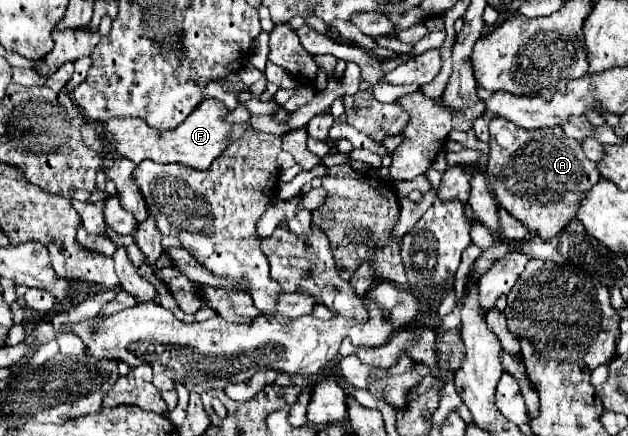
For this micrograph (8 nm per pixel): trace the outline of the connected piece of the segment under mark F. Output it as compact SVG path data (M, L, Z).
M206 99L182 125L164 133L150 129L144 121L138 119L110 119L102 121L102 139L112 151L130 159L134 165L142 163L144 159L152 159L156 163L182 163L192 169L206 169L228 147L226 135L230 133L232 125L224 121L226 113L228 109L224 103L216 99Z

